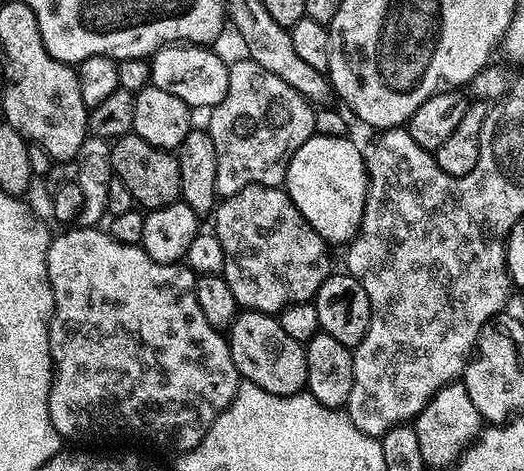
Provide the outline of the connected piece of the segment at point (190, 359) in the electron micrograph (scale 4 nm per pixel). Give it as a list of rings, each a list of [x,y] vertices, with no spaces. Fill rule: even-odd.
[[[83,225],[64,229],[48,247],[48,280],[54,293],[50,345],[52,346],[52,388],[48,398],[50,421],[61,440],[68,439],[116,439],[125,435],[128,439],[145,439],[156,447],[169,447],[175,453],[194,449],[206,437],[210,425],[232,404],[232,398],[241,385],[240,374],[234,365],[234,357],[228,348],[227,338],[202,314],[196,296],[197,274],[183,262],[159,263],[149,257],[143,247],[114,241],[107,230]]]

